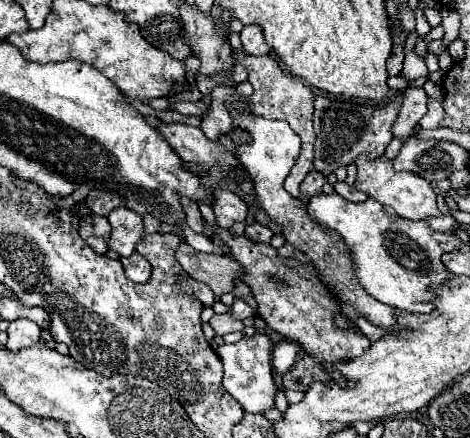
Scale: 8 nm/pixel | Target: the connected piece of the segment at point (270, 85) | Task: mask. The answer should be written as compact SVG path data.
M242 51L234 53L236 63L244 65L248 72L248 81L254 87L254 93L250 97L250 109L254 115L258 117L266 117L266 119L282 119L286 121L302 139L302 151L300 157L296 159L296 165L292 167L284 187L290 195L298 197L300 195L300 183L304 181L304 177L308 175L308 171L312 169L312 157L314 157L314 141L316 141L316 133L312 129L312 113L314 113L314 93L310 91L310 87L304 85L302 79L292 77L290 73L282 71L282 65L272 57L272 55L264 55L264 57L254 57L254 55L246 55Z

